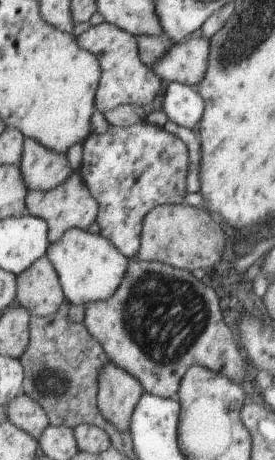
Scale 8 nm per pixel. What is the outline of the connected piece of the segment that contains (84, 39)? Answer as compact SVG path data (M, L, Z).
M104 21L90 27L77 38L80 46L93 52L100 62L100 79L96 95L96 109L99 113L104 114L113 107L125 104L149 108L149 103L161 87L161 81L156 72L140 59L136 36Z

